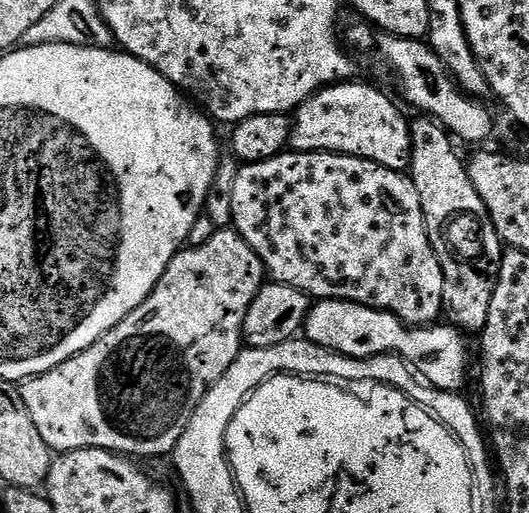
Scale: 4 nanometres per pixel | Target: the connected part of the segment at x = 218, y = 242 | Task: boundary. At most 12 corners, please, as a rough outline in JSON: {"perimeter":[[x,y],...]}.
{"perimeter":[[186,246],[86,351],[20,380],[55,453],[172,456],[240,357],[263,261]]}

